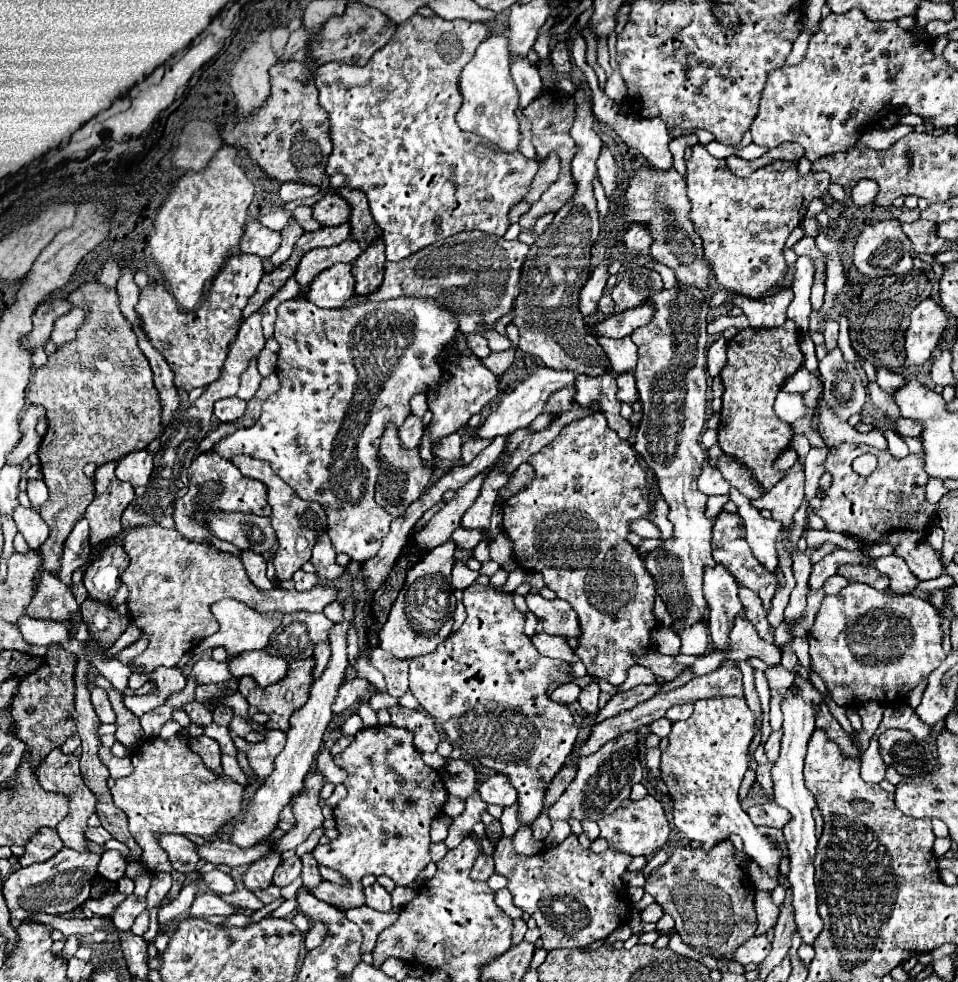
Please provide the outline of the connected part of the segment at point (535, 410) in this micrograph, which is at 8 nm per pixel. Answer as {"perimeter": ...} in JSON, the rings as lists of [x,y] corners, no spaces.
{"perimeter":[[[541,366],[537,372],[533,372],[525,382],[521,382],[511,394],[505,394],[497,406],[497,410],[481,424],[481,428],[475,430],[477,436],[483,436],[483,438],[495,438],[495,436],[505,436],[505,434],[511,434],[513,430],[517,428],[525,428],[529,426],[545,408],[547,404],[547,398],[565,388],[565,386],[573,386],[575,384],[575,374],[571,370],[553,370],[553,368],[547,368],[547,366]]]}

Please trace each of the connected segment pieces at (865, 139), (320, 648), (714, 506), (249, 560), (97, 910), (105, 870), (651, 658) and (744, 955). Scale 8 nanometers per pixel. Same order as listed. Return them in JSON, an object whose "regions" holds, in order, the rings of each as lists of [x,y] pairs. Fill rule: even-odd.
{"regions":[[[[899,124],[899,126],[891,128],[891,130],[873,128],[873,130],[869,130],[867,134],[863,134],[863,136],[857,140],[855,148],[859,148],[859,150],[865,150],[865,148],[887,150],[897,138],[903,138],[903,136],[907,136],[909,132],[913,132],[913,126],[903,126],[903,124]]],[[[317,644],[313,650],[315,656],[315,666],[313,666],[313,678],[319,678],[319,674],[323,674],[323,668],[329,662],[329,644]]],[[[723,495],[709,496],[706,502],[705,515],[711,522],[715,522],[717,516],[723,510],[723,504],[729,500],[729,497]]],[[[243,550],[241,562],[243,562],[243,566],[245,566],[245,570],[247,570],[251,582],[253,582],[259,590],[263,590],[263,592],[275,590],[275,582],[271,582],[271,580],[267,578],[267,574],[265,574],[265,572],[267,572],[267,562],[265,562],[263,556],[259,556],[259,554],[251,552],[251,550]]],[[[115,892],[115,894],[109,894],[109,896],[103,896],[103,898],[97,898],[97,900],[87,900],[83,904],[83,908],[91,910],[95,916],[111,916],[111,912],[125,900],[123,894]]],[[[105,850],[99,862],[99,874],[111,882],[117,882],[125,876],[125,858],[117,850]]],[[[657,650],[647,652],[647,656],[643,656],[643,660],[639,660],[639,664],[647,666],[655,676],[661,676],[663,680],[673,680],[673,676],[679,676],[679,672],[687,666],[675,664],[671,656],[663,656]]],[[[751,936],[747,942],[743,942],[735,952],[733,952],[733,960],[737,960],[739,964],[759,964],[759,960],[763,960],[767,956],[767,948],[771,948],[771,942],[767,940],[767,936]]]]}

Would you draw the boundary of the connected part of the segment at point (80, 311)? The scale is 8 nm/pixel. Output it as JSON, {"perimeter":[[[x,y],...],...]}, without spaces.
{"perimeter":[[[71,308],[67,314],[63,314],[61,318],[55,320],[55,328],[51,334],[51,340],[55,342],[55,346],[63,346],[67,342],[71,342],[75,338],[77,328],[83,324],[87,310],[85,308]]]}

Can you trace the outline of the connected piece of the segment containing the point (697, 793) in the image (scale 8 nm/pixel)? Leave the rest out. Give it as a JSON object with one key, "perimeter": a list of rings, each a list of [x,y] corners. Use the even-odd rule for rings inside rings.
{"perimeter":[[[711,698],[697,700],[695,710],[687,720],[673,724],[669,748],[661,754],[661,778],[673,800],[673,820],[679,832],[701,844],[699,850],[709,852],[731,834],[743,838],[743,852],[759,864],[769,876],[779,876],[779,864],[789,854],[787,840],[781,828],[757,826],[747,812],[741,810],[737,792],[747,772],[747,748],[755,736],[755,714],[743,698]]]}

